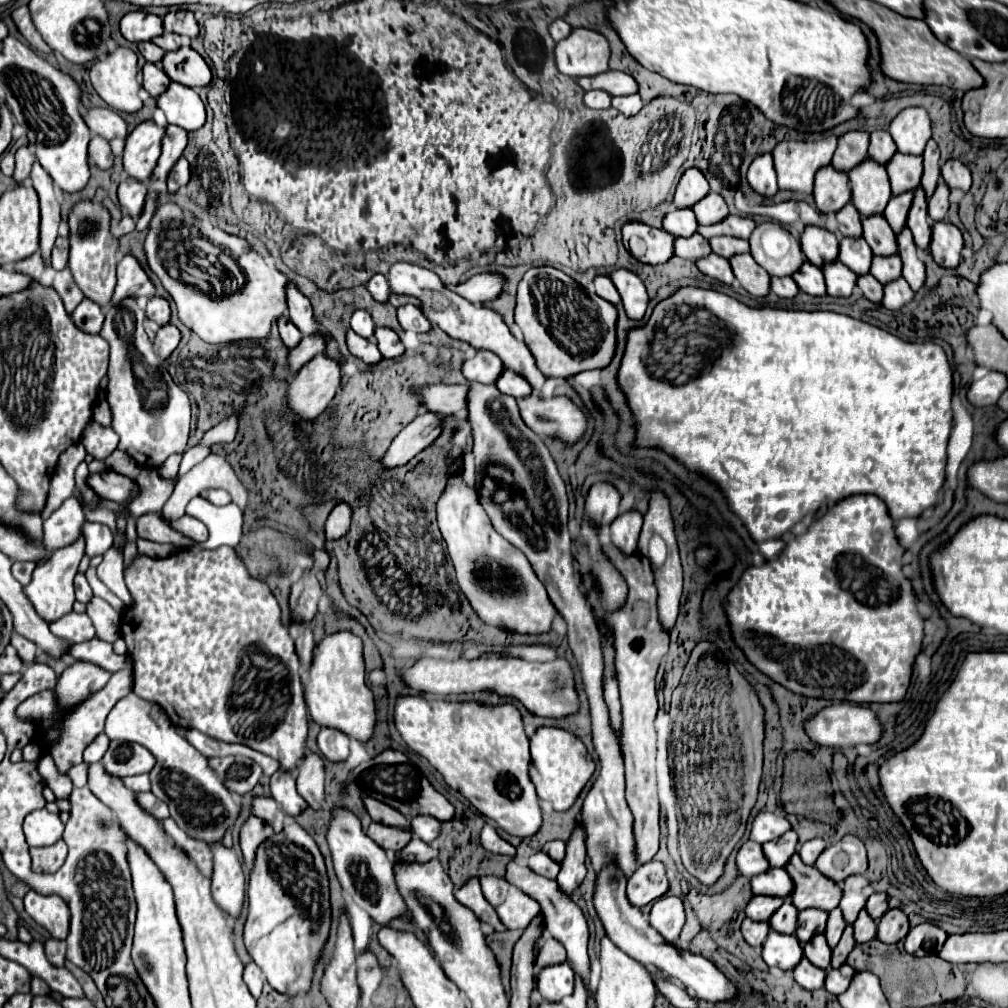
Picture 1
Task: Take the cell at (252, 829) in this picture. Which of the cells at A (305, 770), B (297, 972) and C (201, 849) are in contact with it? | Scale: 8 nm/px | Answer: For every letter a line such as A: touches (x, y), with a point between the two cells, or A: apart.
A: apart
B: touches (256, 850)
C: apart

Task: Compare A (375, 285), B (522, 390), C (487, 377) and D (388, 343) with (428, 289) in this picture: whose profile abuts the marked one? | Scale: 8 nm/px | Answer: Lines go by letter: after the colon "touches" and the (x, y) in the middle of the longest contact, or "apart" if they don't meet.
A: touches (389, 284)
B: touches (520, 375)
C: touches (493, 354)
D: apart

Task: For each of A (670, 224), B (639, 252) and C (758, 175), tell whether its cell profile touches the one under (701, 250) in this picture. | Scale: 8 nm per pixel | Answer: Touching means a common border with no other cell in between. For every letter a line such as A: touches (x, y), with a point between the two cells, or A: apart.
A: touches (684, 237)
B: touches (673, 245)
C: apart

